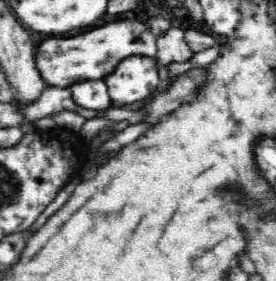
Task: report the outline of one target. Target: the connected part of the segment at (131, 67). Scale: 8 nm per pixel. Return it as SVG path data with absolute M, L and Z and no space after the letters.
M129 57L120 62L111 76L104 78L113 103L136 107L153 96L164 74L154 58Z

